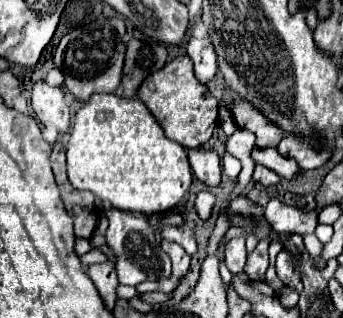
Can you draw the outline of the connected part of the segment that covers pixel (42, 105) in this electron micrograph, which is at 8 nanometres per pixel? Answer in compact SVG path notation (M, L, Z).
M35 82L31 90L31 108L39 122L53 124L61 134L69 128L69 108L63 88L53 88L47 82Z

